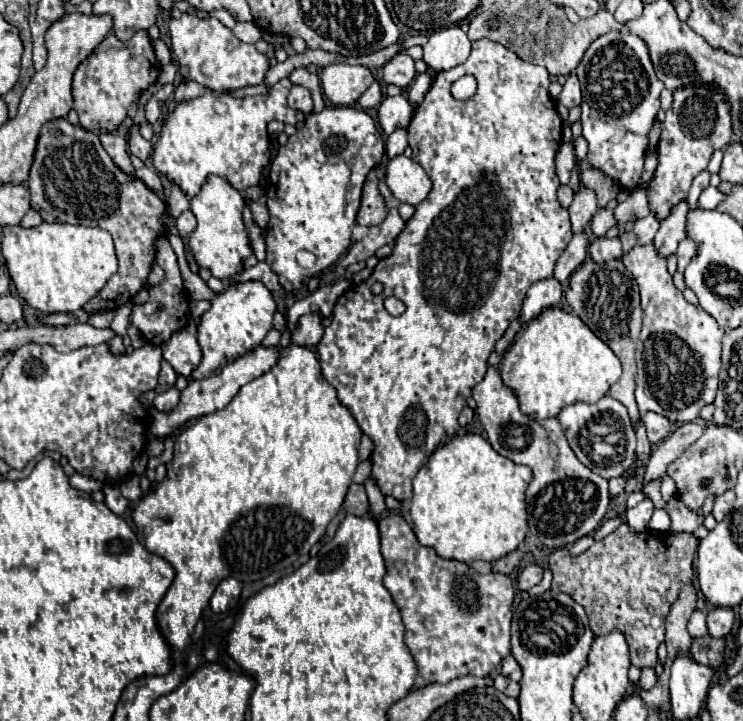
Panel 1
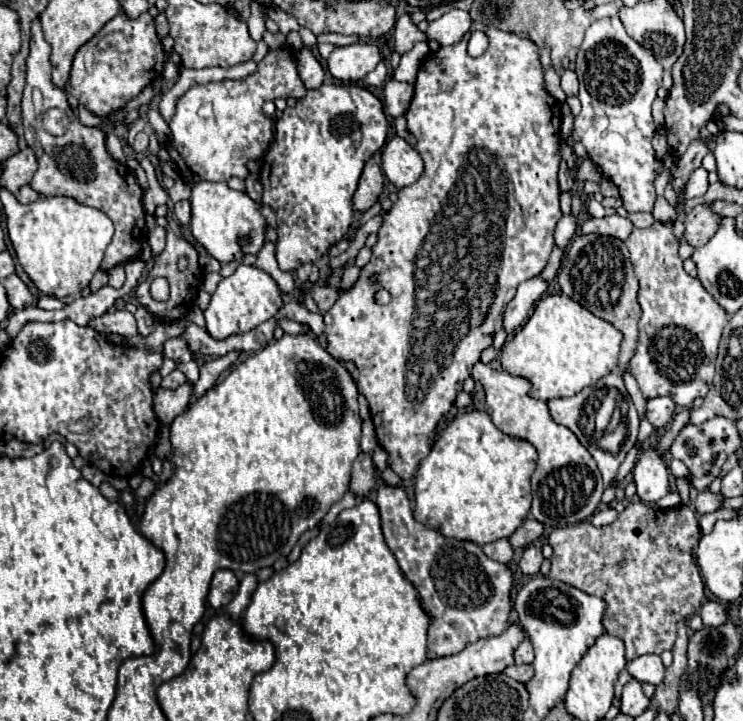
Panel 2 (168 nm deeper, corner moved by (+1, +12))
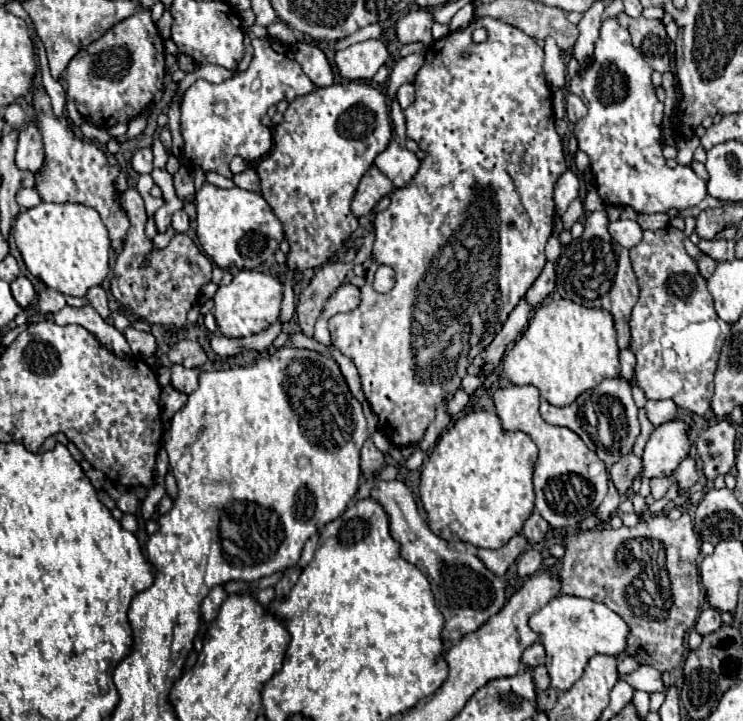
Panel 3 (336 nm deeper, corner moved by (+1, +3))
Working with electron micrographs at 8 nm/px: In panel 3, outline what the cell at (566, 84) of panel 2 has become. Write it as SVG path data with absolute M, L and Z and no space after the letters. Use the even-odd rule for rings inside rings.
M566 93L566 115L572 123L576 123L578 119L582 119L586 115L586 105L574 93Z

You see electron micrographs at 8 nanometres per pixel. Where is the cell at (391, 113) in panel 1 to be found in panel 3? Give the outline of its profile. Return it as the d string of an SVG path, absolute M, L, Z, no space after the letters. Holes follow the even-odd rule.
M402 85L400 89L398 89L398 103L400 103L400 107L402 109L406 109L412 101L414 101L414 85Z

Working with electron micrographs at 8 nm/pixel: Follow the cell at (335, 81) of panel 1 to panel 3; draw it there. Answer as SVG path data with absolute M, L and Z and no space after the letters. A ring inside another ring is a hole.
M370 39L356 43L344 51L336 53L338 73L348 81L370 81L376 71L386 63L388 51L384 43Z

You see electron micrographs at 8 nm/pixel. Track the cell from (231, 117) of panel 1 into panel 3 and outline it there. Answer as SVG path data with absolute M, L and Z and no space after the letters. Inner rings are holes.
M270 37L254 39L254 59L250 67L218 85L208 81L196 81L186 89L182 97L182 119L180 131L184 139L182 155L188 167L200 167L204 173L218 173L232 179L230 161L240 155L244 161L252 163L270 153L272 133L262 125L262 115L270 105L282 99L294 101L300 95L314 91L314 83L304 75L302 67L294 59L294 51Z

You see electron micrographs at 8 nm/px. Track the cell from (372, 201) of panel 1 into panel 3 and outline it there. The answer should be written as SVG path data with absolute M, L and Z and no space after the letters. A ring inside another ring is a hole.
M372 165L364 177L360 179L360 185L358 185L358 191L354 195L354 201L352 201L352 213L356 217L366 217L372 213L372 209L376 207L376 203L394 191L394 185L392 181L380 173L380 169L376 165Z

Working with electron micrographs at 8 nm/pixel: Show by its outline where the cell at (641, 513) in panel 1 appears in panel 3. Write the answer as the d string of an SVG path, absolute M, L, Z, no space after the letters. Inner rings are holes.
M670 421L652 431L642 463L642 477L668 477L678 467L678 463L688 455L688 425L684 421Z

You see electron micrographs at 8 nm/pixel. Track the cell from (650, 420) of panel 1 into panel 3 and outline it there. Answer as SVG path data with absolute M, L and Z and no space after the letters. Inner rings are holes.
M666 399L666 401L646 401L644 409L646 409L646 415L648 415L648 419L654 427L660 427L660 425L676 419L676 413L678 413L678 407L670 399Z

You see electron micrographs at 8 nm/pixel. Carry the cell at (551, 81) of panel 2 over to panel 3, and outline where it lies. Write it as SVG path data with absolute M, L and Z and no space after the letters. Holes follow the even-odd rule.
M552 37L546 39L546 45L544 45L544 75L546 75L546 81L550 85L552 91L558 91L558 89L564 89L566 85L566 79L564 79L564 73L566 73L566 63L560 55L560 49L556 45L556 41Z

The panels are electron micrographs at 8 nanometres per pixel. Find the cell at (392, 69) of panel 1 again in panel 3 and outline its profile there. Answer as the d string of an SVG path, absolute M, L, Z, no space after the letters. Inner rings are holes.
M414 9L406 13L396 23L396 37L402 45L410 43L422 43L424 47L430 47L434 43L430 27L432 27L432 13L426 9Z

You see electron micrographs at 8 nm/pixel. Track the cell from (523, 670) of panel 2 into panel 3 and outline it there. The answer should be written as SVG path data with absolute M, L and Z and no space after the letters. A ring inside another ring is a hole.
M544 665L536 667L536 669L532 671L532 677L534 677L536 689L548 689L548 685L550 685L550 677L548 677L548 671L546 671Z

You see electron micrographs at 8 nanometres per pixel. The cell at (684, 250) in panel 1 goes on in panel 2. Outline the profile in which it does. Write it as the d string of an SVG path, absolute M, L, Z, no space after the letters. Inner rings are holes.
M700 204L696 206L690 214L686 214L684 224L686 224L686 232L684 238L692 244L692 246L702 246L706 244L706 240L710 240L710 236L714 236L714 232L718 230L718 220L722 220L720 214L716 214L708 204Z

